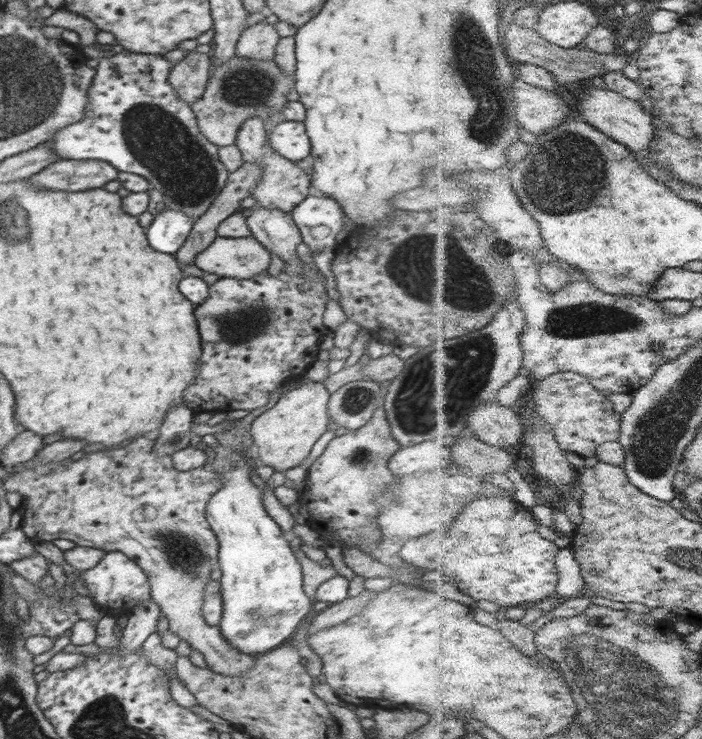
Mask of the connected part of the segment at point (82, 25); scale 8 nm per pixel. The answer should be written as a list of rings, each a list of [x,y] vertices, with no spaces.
[[[62,8],[50,18],[45,19],[43,25],[60,27],[76,32],[80,36],[80,42],[77,46],[79,50],[86,46],[96,46],[96,34],[100,32],[90,20]]]

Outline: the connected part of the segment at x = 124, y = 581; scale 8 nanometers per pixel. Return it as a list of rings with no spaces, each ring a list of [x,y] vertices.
[[[118,551],[106,553],[94,568],[81,571],[79,576],[88,588],[93,602],[97,606],[104,606],[104,610],[122,610],[124,606],[132,610],[151,598],[147,574],[138,566],[137,561]]]

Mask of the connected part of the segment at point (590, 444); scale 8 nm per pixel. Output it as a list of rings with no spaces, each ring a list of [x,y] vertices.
[[[560,372],[534,385],[534,400],[542,416],[553,426],[565,451],[573,451],[586,460],[599,456],[599,448],[610,441],[621,440],[623,414],[618,412],[608,394],[577,372]]]

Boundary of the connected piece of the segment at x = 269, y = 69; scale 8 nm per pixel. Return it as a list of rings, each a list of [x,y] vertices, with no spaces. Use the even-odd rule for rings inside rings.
[[[235,55],[230,61],[226,61],[220,66],[212,67],[207,87],[202,96],[191,105],[191,109],[196,115],[200,133],[218,147],[230,146],[234,144],[236,135],[246,120],[256,116],[256,118],[260,118],[265,123],[270,118],[269,114],[272,111],[281,112],[283,106],[288,102],[286,95],[292,88],[295,88],[295,75],[284,72],[275,60],[260,61]]]

